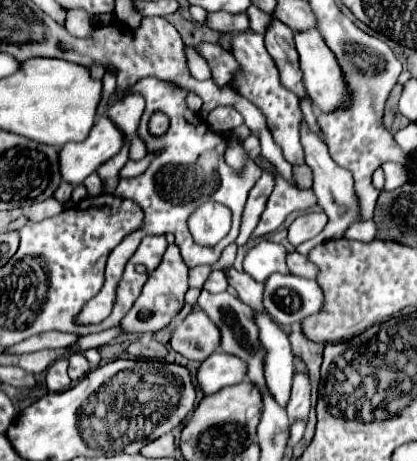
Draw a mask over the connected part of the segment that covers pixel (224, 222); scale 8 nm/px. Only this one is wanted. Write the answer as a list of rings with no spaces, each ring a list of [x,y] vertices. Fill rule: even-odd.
[[[205,202],[189,216],[189,230],[197,244],[215,246],[231,228],[231,210],[219,202]]]

